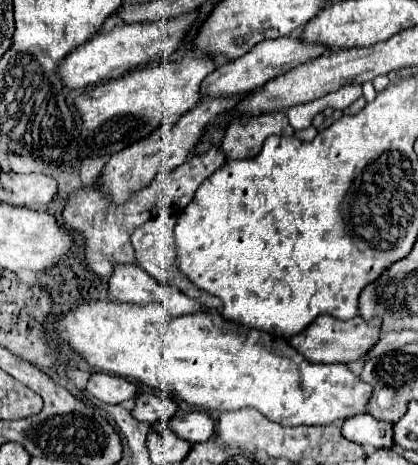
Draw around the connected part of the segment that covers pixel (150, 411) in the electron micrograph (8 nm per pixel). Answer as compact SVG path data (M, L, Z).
M142 393L136 397L136 407L132 409L132 415L146 423L158 423L168 421L176 413L176 409L176 401L168 396L158 397L152 393Z

